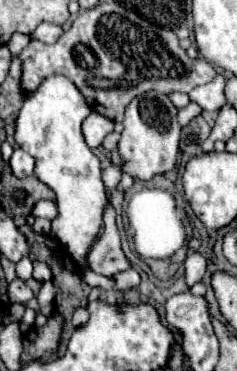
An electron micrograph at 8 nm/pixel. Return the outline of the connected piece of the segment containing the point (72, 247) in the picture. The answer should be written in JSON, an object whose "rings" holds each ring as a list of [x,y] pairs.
{"rings":[[[50,76],[46,78],[40,88],[32,94],[26,96],[20,116],[16,120],[16,142],[20,144],[22,150],[26,150],[28,154],[34,156],[36,166],[34,166],[34,174],[38,176],[40,182],[44,182],[48,188],[52,188],[56,192],[56,208],[58,208],[58,216],[52,220],[52,236],[58,238],[62,242],[62,246],[66,248],[66,252],[78,262],[82,264],[82,268],[86,268],[86,256],[92,248],[92,242],[96,240],[100,226],[102,226],[102,212],[104,206],[108,202],[106,198],[106,190],[100,178],[100,160],[98,156],[86,146],[84,136],[82,136],[82,120],[90,114],[90,106],[86,104],[84,96],[80,94],[80,90],[66,78],[66,76]]]}

